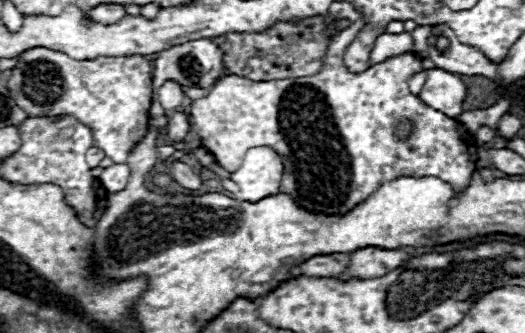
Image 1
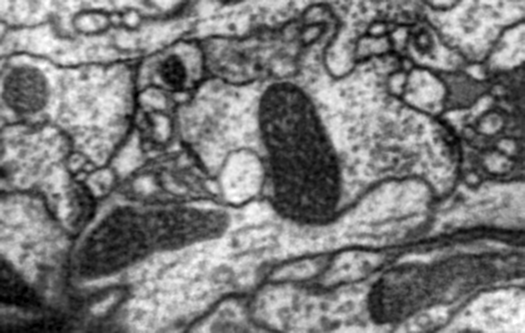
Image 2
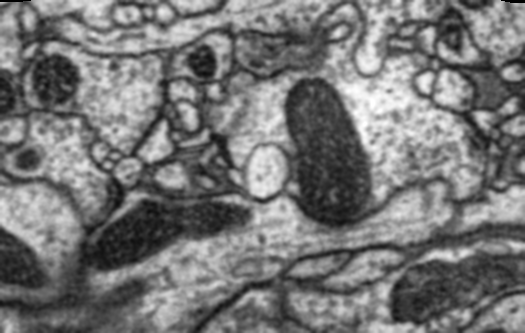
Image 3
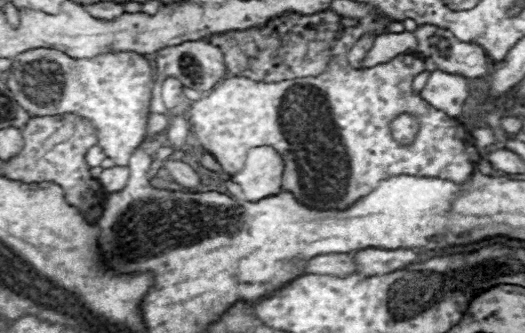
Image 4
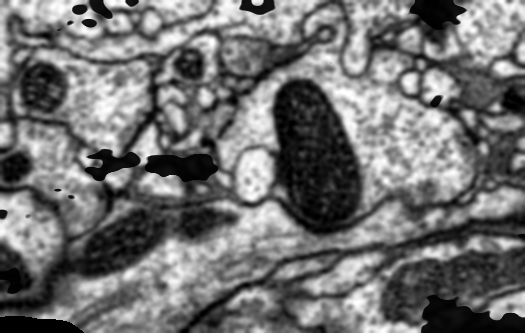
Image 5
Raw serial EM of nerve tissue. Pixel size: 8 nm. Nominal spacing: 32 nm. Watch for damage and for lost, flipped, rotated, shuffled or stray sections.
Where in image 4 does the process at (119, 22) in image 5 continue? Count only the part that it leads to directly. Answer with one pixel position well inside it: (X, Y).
(108, 11)

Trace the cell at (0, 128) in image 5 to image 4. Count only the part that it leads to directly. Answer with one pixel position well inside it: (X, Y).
(7, 143)

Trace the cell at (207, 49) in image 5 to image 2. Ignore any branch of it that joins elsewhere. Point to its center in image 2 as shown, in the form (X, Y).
(181, 67)

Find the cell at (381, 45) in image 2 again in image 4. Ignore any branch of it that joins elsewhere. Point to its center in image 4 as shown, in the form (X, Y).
(385, 47)

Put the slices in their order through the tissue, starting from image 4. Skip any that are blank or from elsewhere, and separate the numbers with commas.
4, 1, 2, 3, 5

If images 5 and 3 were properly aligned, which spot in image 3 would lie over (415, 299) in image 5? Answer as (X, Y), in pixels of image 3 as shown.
(424, 299)

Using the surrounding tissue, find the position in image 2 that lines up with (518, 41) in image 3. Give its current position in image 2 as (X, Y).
(487, 39)

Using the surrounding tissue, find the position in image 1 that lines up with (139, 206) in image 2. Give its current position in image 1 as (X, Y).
(155, 201)

